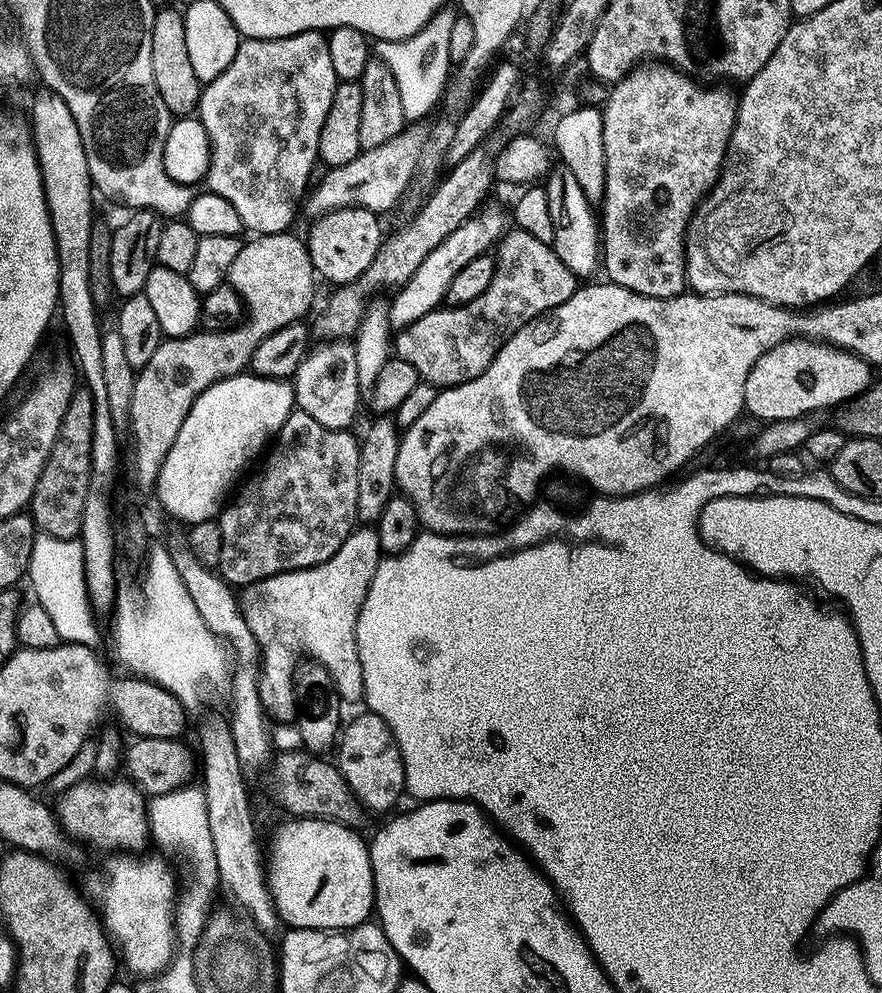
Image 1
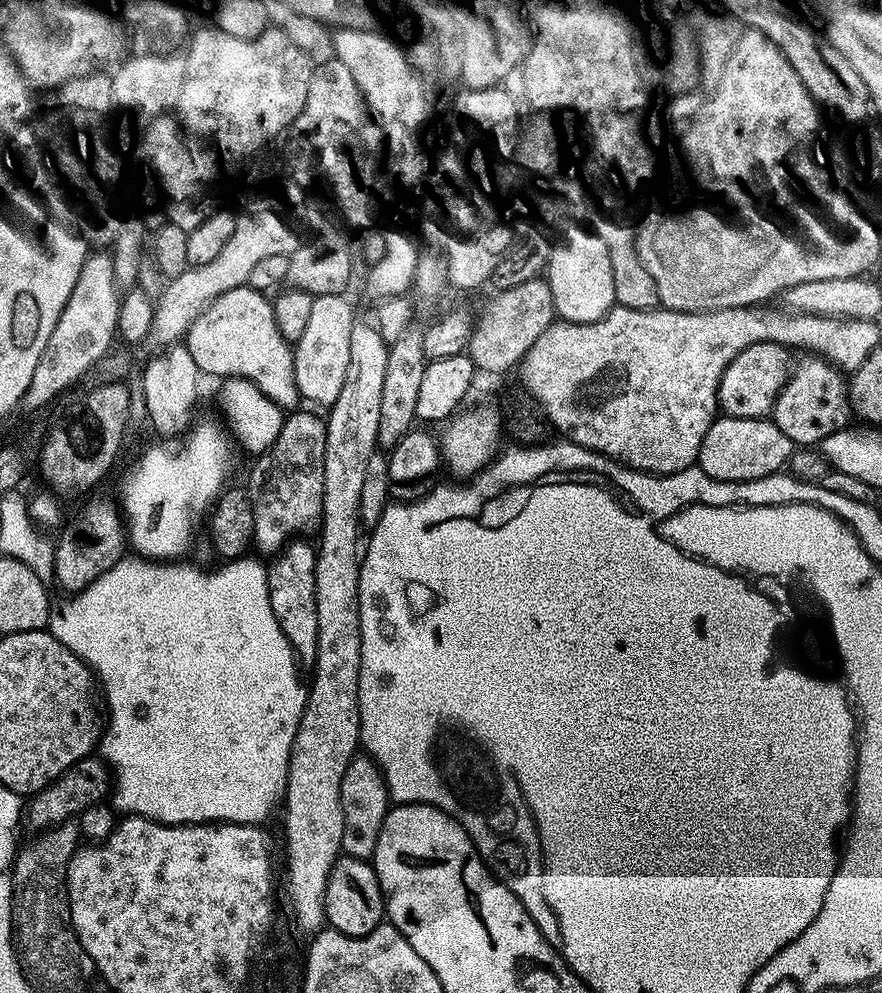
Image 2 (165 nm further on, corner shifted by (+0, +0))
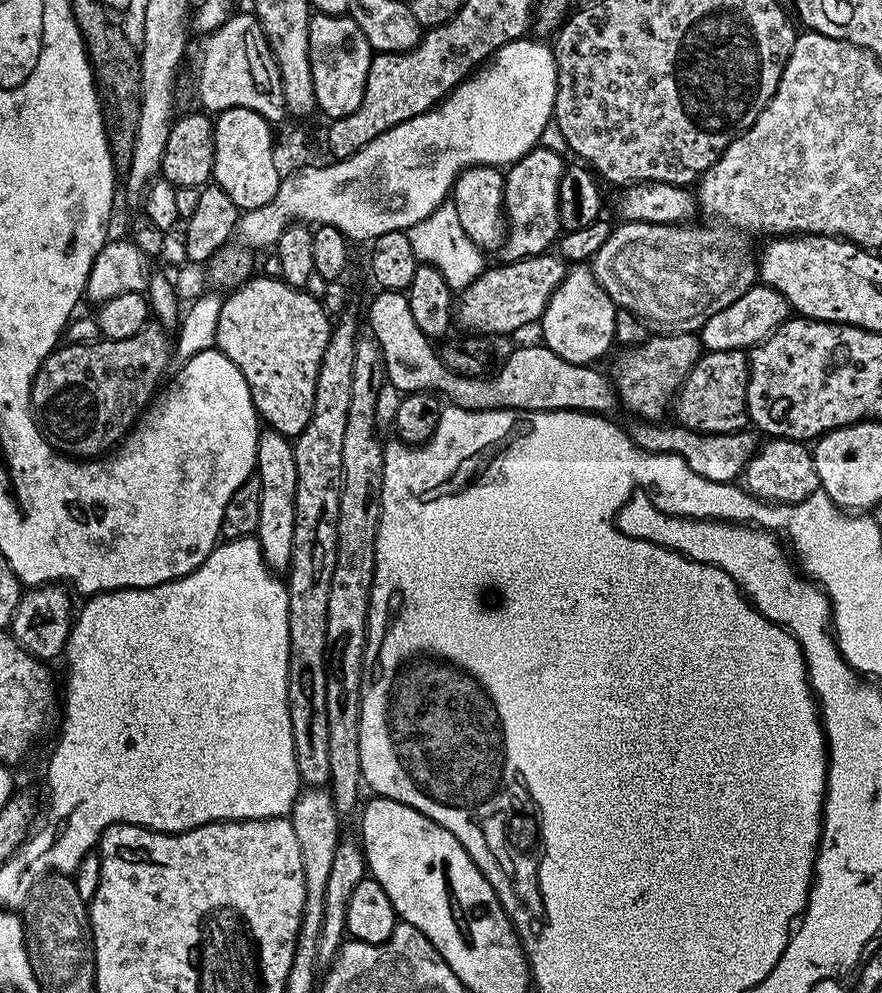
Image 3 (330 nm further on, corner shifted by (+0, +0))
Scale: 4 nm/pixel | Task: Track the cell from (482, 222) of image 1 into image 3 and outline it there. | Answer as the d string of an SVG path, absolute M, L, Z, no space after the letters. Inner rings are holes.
M537 146L511 165L504 176L504 207L507 230L502 242L501 259L506 262L539 256L560 234L558 218L558 182L564 161L552 150Z

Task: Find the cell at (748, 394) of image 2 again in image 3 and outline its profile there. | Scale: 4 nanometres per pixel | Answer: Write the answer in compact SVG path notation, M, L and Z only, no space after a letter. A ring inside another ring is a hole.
M738 350L705 351L680 383L674 397L675 423L681 428L702 433L739 433L740 416L745 415L746 386L748 385L749 353Z

